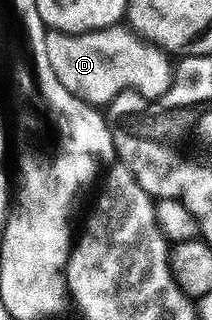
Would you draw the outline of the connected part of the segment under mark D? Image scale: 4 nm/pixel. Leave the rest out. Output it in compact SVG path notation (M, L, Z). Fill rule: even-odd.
M129 26L105 27L99 31L69 35L63 31L47 34L49 60L62 84L85 103L110 103L131 87L143 91L147 100L160 98L174 81L171 56L135 35Z

